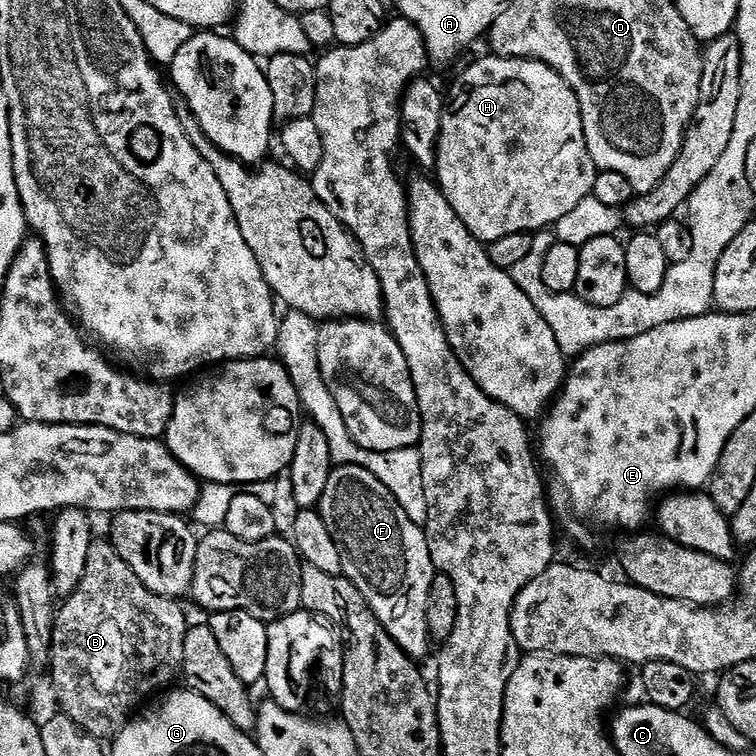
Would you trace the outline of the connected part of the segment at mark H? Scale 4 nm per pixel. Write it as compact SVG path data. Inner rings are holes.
M487 55L474 61L446 92L434 169L434 179L446 194L446 202L454 206L454 214L485 245L506 238L506 234L551 229L558 218L592 195L598 171L586 146L580 103L568 83L537 60Z

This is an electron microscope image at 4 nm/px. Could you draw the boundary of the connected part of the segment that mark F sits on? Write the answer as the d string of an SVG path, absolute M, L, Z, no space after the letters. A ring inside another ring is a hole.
M357 464L333 467L318 511L340 548L343 575L358 586L386 634L398 642L408 657L423 662L434 647L428 635L428 599L432 580L438 574L430 558L425 529L409 518L394 494L370 470Z

